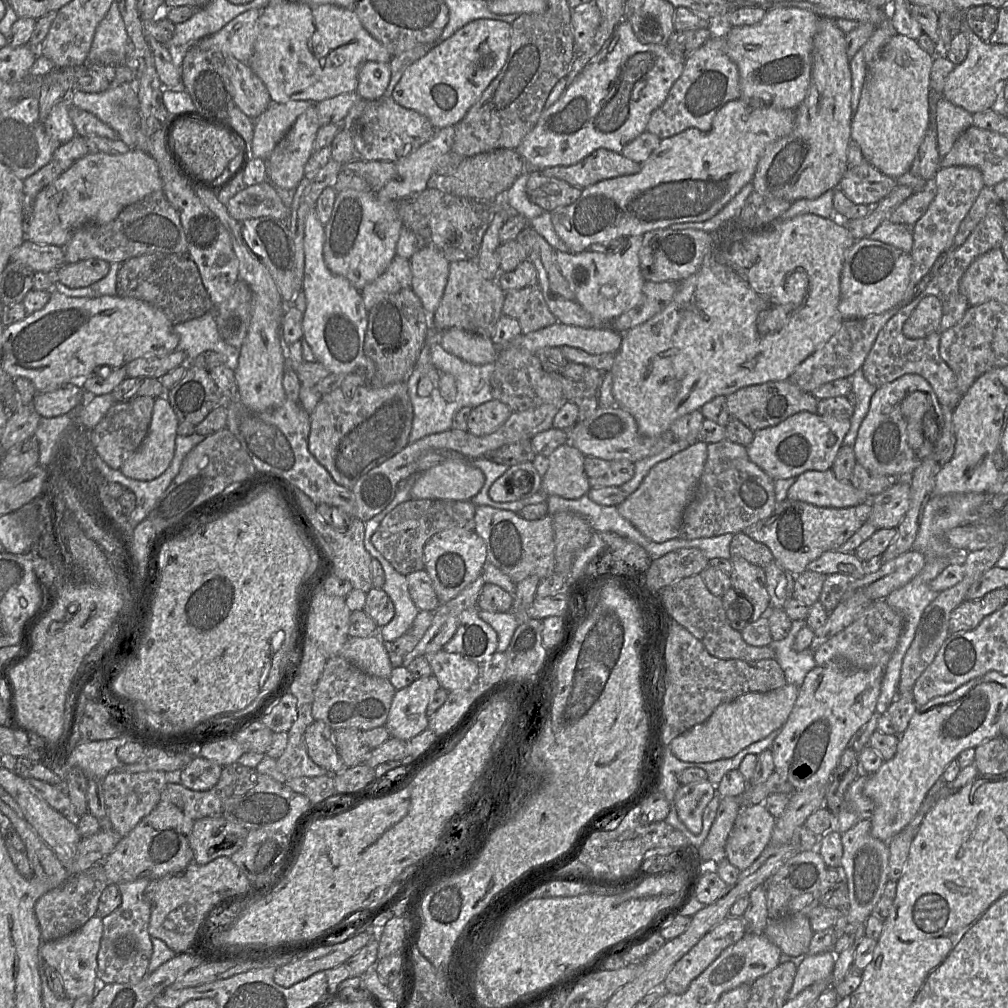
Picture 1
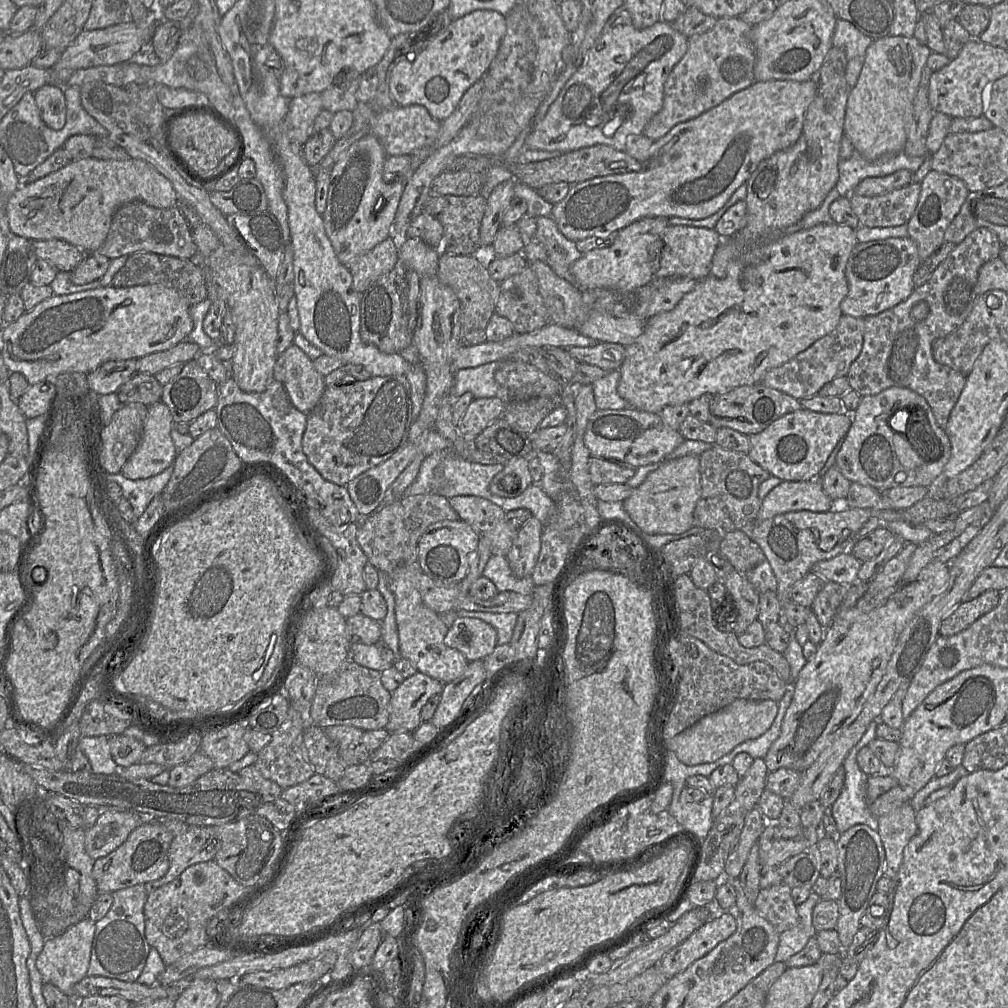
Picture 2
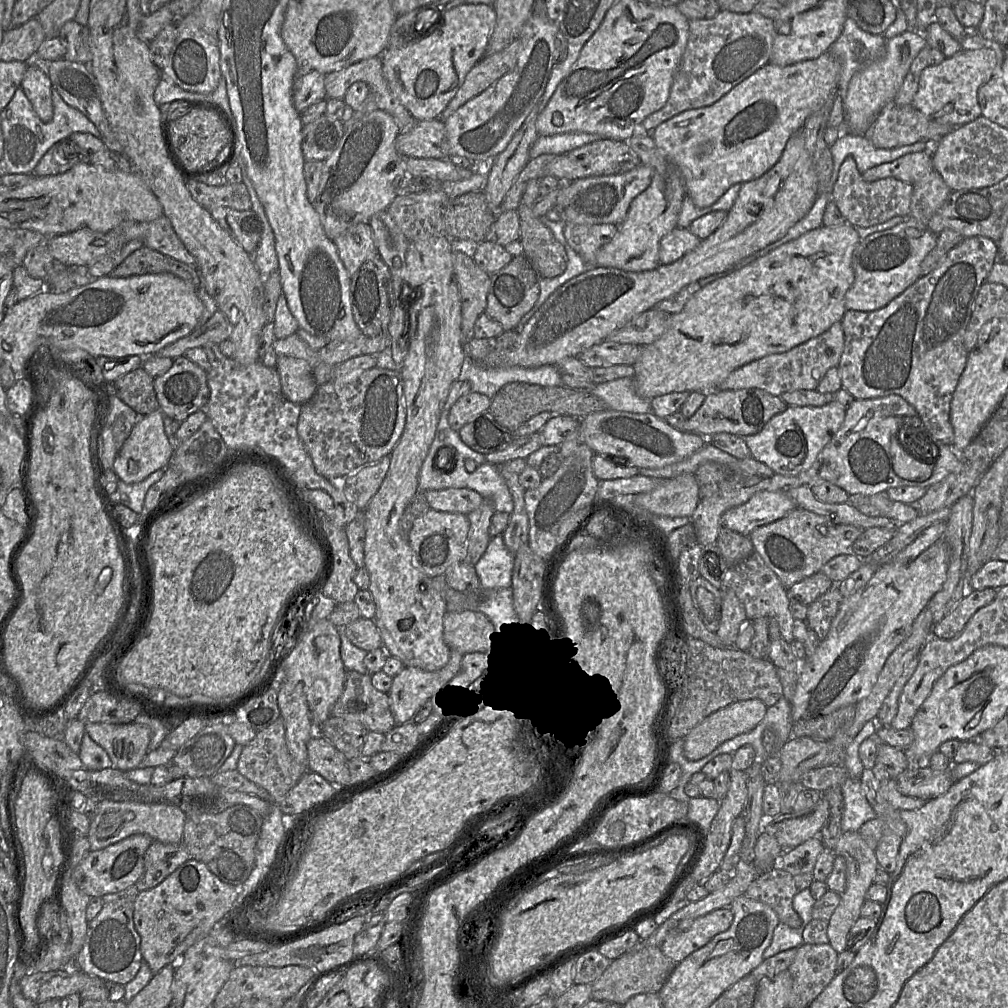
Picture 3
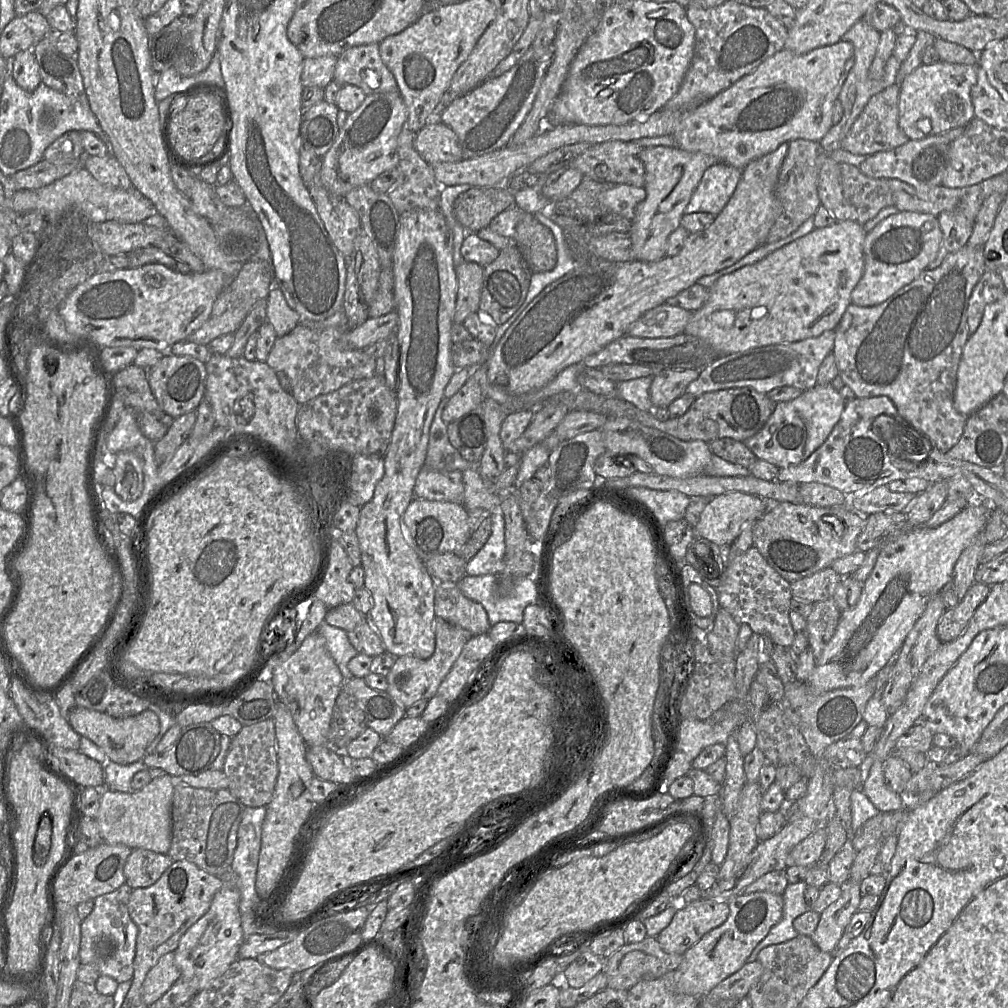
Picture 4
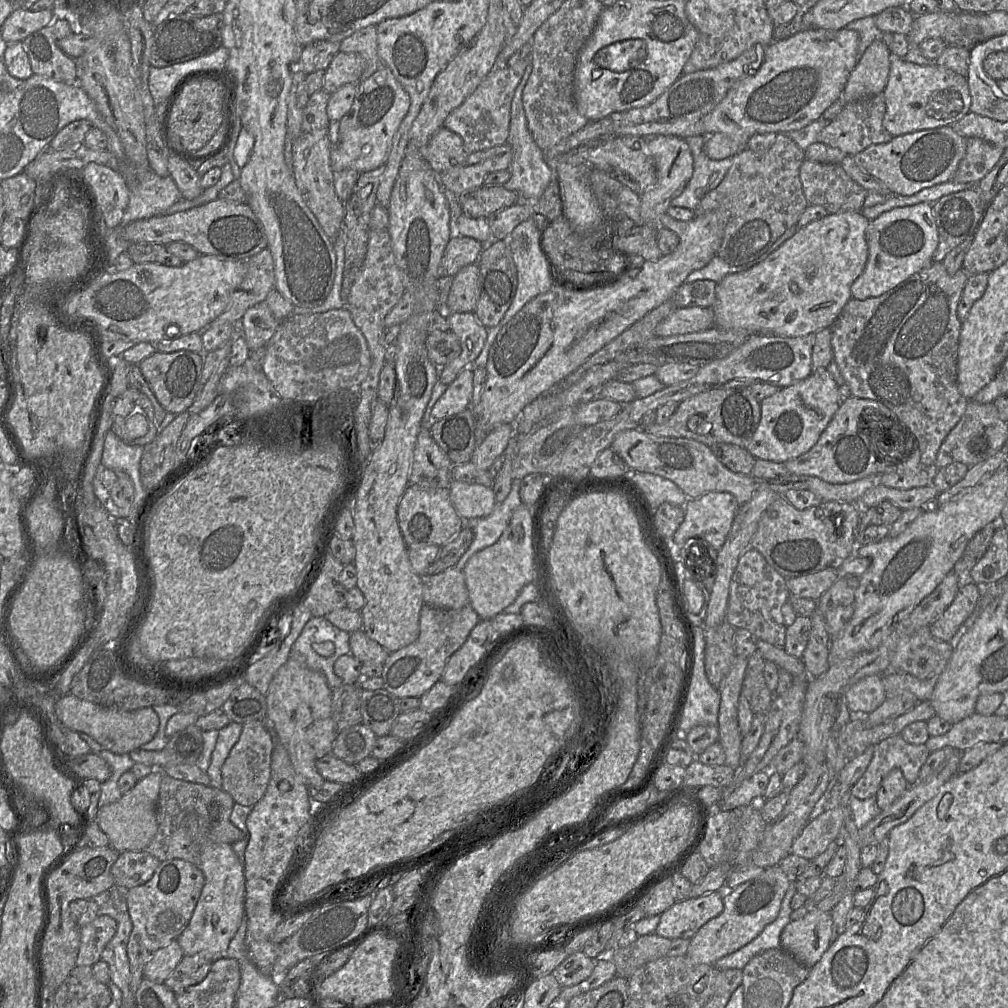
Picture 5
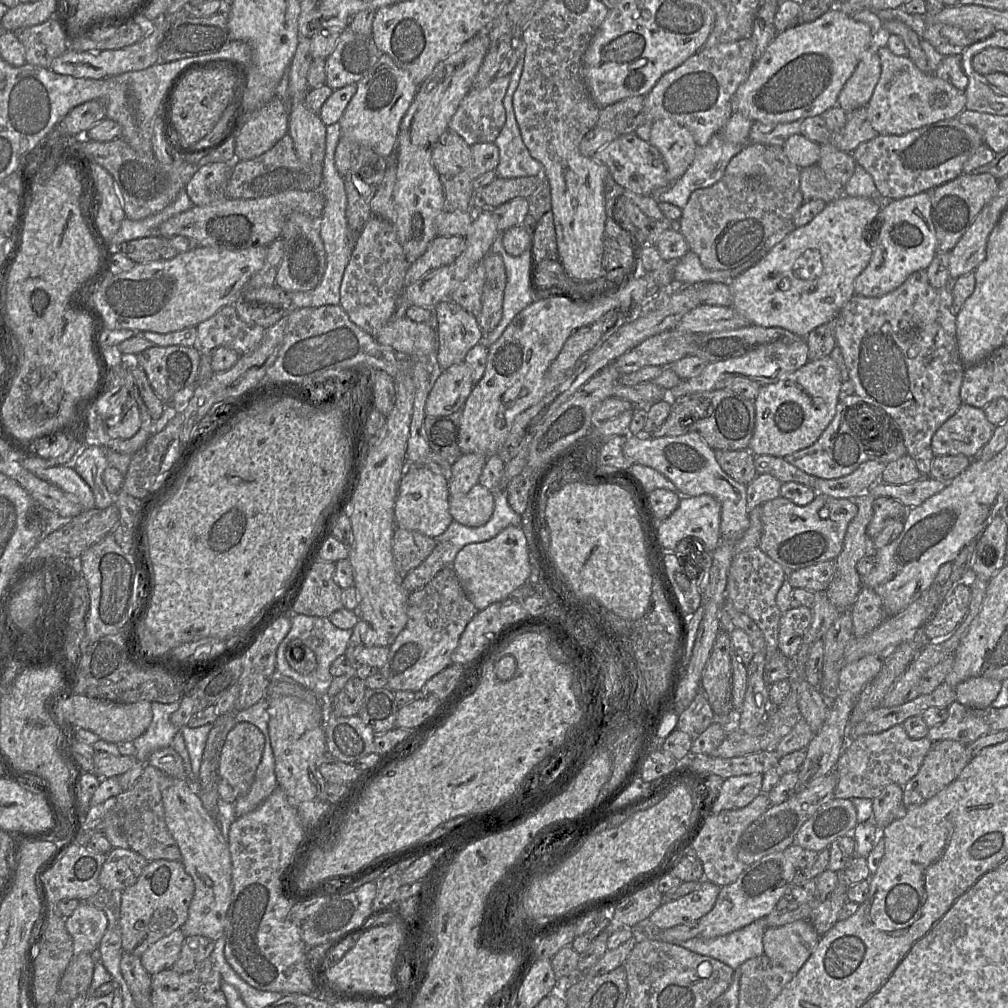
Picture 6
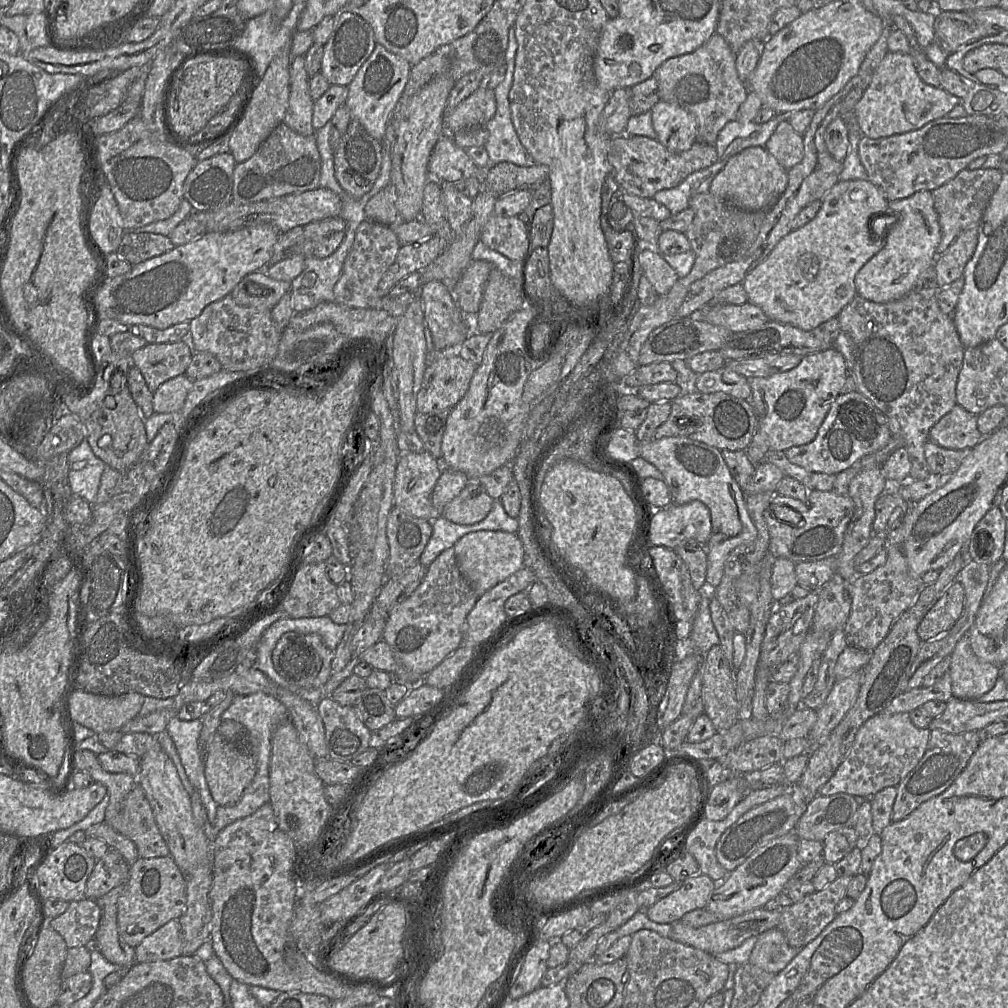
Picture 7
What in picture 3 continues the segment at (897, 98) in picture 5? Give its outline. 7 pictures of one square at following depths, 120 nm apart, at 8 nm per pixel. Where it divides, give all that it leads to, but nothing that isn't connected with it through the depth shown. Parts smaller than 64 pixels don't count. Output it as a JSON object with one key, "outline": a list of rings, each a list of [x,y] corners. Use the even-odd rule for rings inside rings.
{"outline":[[[988,45],[966,47],[936,66],[927,66],[920,75],[912,106],[940,124],[960,126],[981,116],[978,90],[987,83],[1003,63],[1003,49]]]}

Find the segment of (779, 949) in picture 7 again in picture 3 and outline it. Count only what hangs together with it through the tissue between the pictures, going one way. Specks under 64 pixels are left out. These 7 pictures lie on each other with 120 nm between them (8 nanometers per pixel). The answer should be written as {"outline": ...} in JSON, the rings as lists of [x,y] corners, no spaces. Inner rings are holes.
{"outline":[[[858,831],[843,832],[839,838],[834,854],[842,856],[846,862],[846,887],[840,895],[840,902],[828,921],[827,936],[829,944],[837,952],[847,949],[847,937],[851,927],[861,917],[860,909],[864,903],[865,894],[873,882],[878,868],[875,850],[870,848]]]}

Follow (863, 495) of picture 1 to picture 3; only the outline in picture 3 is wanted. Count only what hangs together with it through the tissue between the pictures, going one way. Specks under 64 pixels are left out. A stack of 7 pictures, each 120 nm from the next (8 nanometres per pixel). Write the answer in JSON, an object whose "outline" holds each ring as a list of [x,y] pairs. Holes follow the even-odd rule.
{"outline":[[[762,490],[746,503],[727,510],[721,517],[722,528],[749,536],[755,528],[783,518],[795,508],[786,491]]]}

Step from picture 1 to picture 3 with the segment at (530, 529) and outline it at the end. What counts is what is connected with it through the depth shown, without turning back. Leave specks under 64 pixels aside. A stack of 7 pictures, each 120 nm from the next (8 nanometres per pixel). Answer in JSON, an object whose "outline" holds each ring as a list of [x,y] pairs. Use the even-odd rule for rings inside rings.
{"outline":[[[447,488],[424,492],[430,508],[442,512],[469,514],[483,502],[483,497],[468,488]]]}

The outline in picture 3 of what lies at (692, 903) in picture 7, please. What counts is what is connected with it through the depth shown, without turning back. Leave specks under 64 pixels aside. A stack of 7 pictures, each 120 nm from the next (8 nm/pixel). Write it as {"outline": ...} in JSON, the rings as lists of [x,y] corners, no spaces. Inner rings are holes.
{"outline":[[[730,907],[714,910],[695,919],[687,930],[671,932],[660,949],[666,957],[678,964],[705,946],[717,934],[728,930],[732,922],[733,913]]]}

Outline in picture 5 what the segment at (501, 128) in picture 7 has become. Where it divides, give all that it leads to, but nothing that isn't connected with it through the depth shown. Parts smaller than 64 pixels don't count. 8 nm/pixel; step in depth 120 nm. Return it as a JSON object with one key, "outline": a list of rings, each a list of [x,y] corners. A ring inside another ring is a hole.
{"outline":[[[528,65],[519,85],[515,90],[511,104],[509,135],[506,142],[512,148],[512,160],[507,169],[510,172],[511,177],[503,186],[507,190],[516,192],[520,197],[520,202],[532,204],[544,193],[546,187],[553,178],[553,171],[548,166],[542,150],[536,144],[531,132],[528,129],[527,119],[522,103],[523,89],[531,71],[532,65]]]}

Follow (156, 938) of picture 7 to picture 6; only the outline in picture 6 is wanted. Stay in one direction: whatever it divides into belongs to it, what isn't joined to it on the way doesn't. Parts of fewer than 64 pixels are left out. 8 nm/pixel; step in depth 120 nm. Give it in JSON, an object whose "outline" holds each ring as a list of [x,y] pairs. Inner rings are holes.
{"outline":[[[177,929],[149,946],[140,957],[144,969],[154,975],[172,968],[180,955],[184,939],[181,929]]]}

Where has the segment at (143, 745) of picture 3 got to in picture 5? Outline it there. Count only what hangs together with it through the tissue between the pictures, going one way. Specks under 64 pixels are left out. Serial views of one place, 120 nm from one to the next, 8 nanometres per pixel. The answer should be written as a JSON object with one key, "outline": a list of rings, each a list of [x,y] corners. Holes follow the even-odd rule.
{"outline":[[[72,694],[57,696],[55,714],[63,725],[95,739],[104,749],[115,754],[128,754],[151,741],[159,728],[159,717],[152,707],[121,710],[77,698]]]}

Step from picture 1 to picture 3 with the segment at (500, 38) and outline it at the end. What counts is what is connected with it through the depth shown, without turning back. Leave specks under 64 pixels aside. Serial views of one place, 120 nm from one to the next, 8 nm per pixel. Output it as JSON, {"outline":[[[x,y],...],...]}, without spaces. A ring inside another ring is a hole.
{"outline":[[[460,4],[442,16],[443,22],[432,27],[431,20],[421,24],[417,36],[397,48],[386,48],[381,54],[383,73],[392,94],[416,121],[440,118],[450,100],[463,84],[468,72],[485,56],[486,47],[496,25],[496,12],[487,4]]]}

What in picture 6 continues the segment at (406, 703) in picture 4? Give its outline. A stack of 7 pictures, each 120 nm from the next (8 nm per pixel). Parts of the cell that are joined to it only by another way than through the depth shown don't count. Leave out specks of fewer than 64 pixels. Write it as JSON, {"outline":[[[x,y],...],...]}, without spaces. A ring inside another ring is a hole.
{"outline":[[[446,566],[422,589],[409,593],[407,624],[389,647],[388,658],[380,668],[392,691],[420,693],[425,683],[452,664],[451,655],[466,625],[478,612],[466,596],[451,566]]]}

